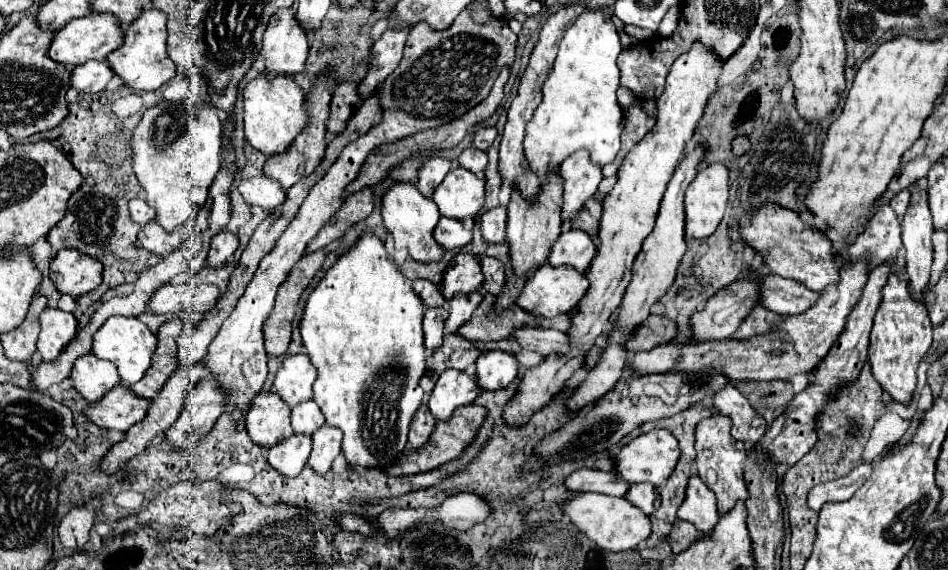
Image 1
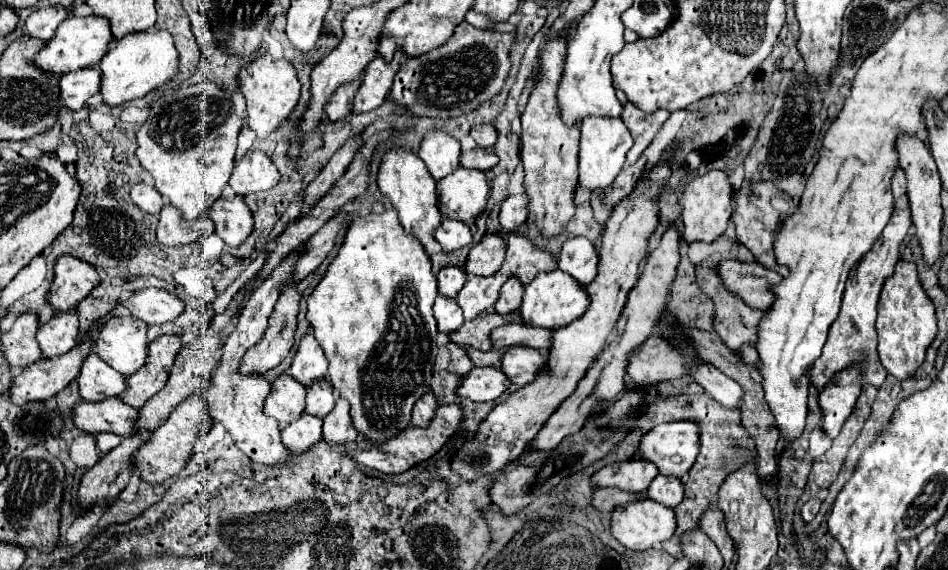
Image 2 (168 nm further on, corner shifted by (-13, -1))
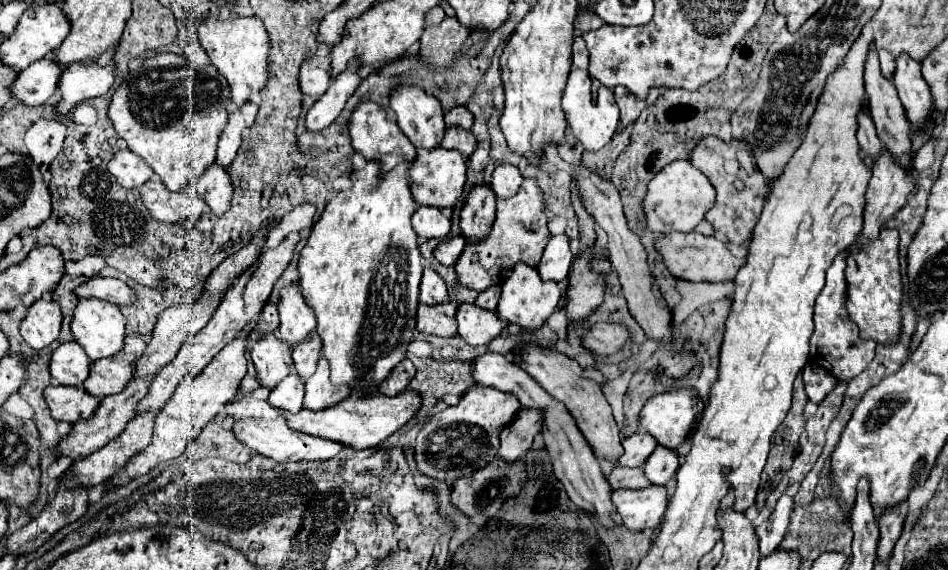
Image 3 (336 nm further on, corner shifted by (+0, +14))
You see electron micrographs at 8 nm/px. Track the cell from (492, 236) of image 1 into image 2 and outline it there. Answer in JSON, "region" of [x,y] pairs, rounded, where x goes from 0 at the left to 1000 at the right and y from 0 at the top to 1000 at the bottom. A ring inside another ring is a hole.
{"region":[[[556,340],[535,344],[528,358],[526,389],[531,407],[541,407],[556,389]]]}

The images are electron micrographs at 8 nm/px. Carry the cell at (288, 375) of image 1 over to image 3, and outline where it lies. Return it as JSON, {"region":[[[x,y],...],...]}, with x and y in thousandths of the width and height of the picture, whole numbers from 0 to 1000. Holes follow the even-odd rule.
{"region":[[[314,500],[297,507],[293,549],[295,549],[295,574],[291,581],[293,595],[308,609],[327,595],[329,577],[333,577],[333,556],[319,528]]]}

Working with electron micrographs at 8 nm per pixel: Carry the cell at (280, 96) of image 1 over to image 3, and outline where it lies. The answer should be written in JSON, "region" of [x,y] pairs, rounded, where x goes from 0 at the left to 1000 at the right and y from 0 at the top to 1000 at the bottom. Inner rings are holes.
{"region":[[[253,30],[253,33],[215,33],[207,51],[200,37],[200,54],[209,61],[213,82],[217,86],[219,100],[224,104],[224,114],[234,128],[245,156],[245,177],[249,188],[255,188],[266,174],[266,167],[272,167],[283,139],[283,118],[285,118],[285,68],[278,40],[272,30]]]}

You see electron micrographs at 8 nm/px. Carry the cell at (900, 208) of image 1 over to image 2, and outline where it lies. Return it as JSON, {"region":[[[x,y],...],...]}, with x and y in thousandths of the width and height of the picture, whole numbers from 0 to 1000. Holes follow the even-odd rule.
{"region":[[[944,295],[944,302],[942,302],[940,337],[942,337],[944,351],[948,351],[948,347],[953,347],[957,340],[957,316],[955,316],[955,302],[950,295]]]}

